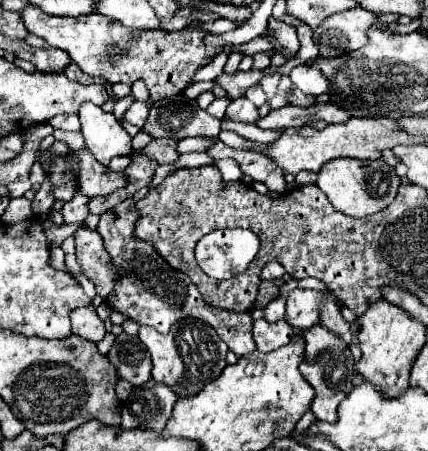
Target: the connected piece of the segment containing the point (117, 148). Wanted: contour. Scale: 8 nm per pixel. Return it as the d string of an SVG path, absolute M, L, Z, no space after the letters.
M85 103L79 111L79 119L85 137L85 147L105 167L113 157L123 157L133 151L129 133L121 127L113 113L105 113L101 107Z

